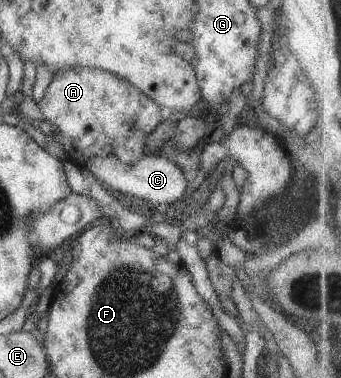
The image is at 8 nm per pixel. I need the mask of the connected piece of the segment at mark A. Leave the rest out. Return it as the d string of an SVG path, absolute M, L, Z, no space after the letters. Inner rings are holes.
M89 66L64 67L54 73L52 83L38 108L60 131L67 160L85 166L94 157L113 155L124 164L136 164L146 156L145 141L162 122L161 108L127 80Z

